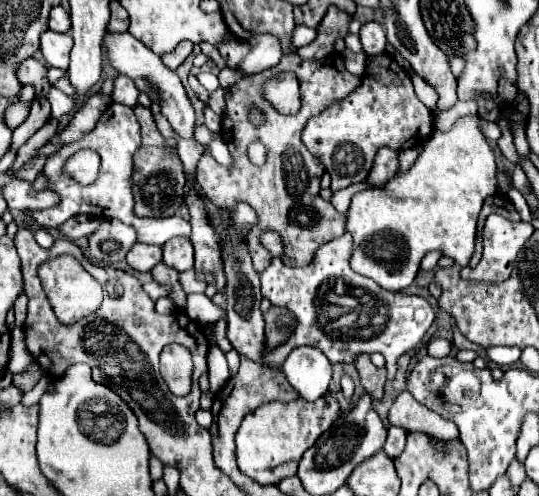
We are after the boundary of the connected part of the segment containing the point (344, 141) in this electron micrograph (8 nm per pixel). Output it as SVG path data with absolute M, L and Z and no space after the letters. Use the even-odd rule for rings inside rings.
M380 54L368 60L368 68L358 90L308 120L302 130L302 144L324 162L326 172L332 176L330 188L336 192L350 184L364 182L374 156L382 146L396 152L412 146L418 148L432 130L432 112L418 100L410 74L400 68L392 56ZM394 68L398 68L398 72Z

